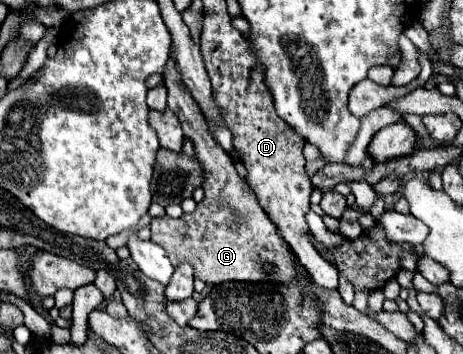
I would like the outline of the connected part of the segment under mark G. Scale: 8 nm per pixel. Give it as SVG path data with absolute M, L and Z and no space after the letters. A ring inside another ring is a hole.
M171 59L167 61L163 81L169 91L167 107L181 121L181 129L185 137L193 141L195 157L205 169L205 197L193 213L183 213L179 219L171 219L167 215L153 219L151 241L167 251L173 267L189 263L195 271L195 279L211 285L225 281L293 281L297 271L291 247L281 239L277 227L261 209L255 193L239 177L233 159L211 137L197 101L179 87L181 73L175 69L175 61Z

